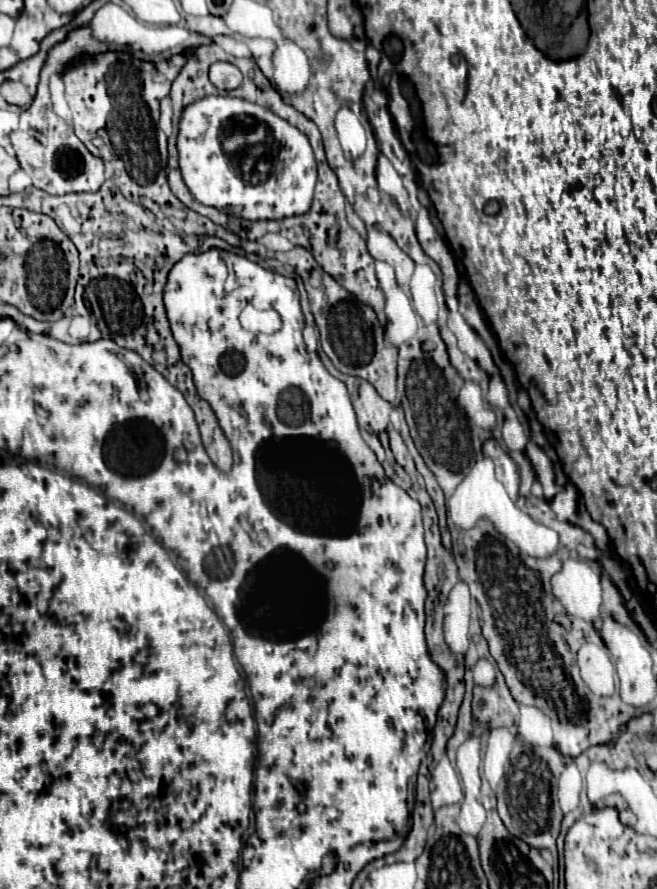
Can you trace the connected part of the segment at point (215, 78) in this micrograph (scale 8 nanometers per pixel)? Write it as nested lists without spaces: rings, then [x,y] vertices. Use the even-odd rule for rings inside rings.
[[[213,63],[209,69],[209,79],[217,89],[231,91],[241,85],[241,71],[231,63]]]

